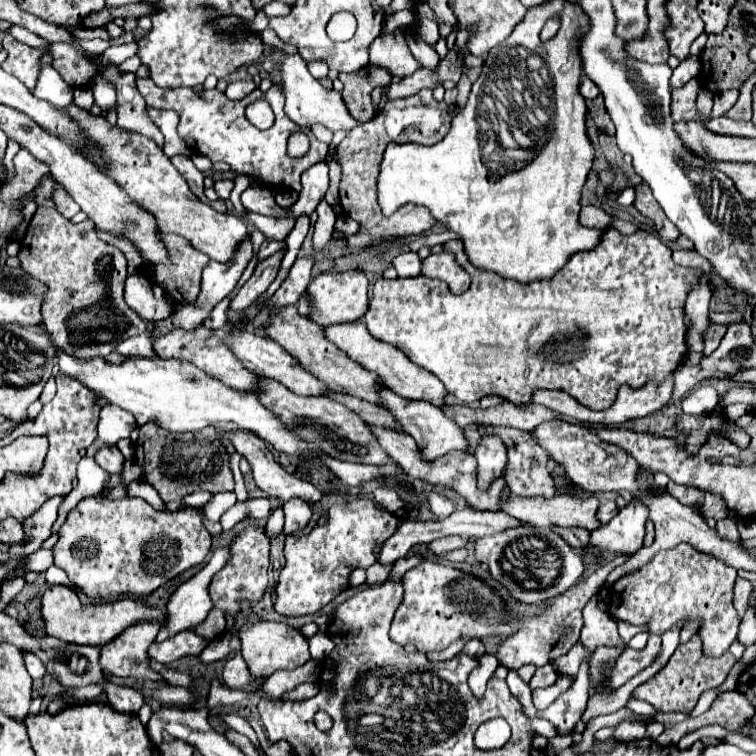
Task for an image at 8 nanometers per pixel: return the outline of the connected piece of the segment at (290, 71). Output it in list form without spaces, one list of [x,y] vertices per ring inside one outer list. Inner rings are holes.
[[[271,47],[271,55],[279,55],[279,67],[277,67],[277,73],[279,73],[279,83],[281,83],[281,89],[283,89],[283,95],[285,95],[285,115],[299,123],[299,125],[315,125],[315,123],[321,123],[325,125],[327,129],[331,131],[337,131],[337,129],[353,129],[357,125],[357,121],[349,115],[343,99],[341,99],[341,93],[337,91],[327,91],[307,69],[307,61],[301,59],[299,53],[285,53],[285,51],[279,51],[279,49],[273,49]]]

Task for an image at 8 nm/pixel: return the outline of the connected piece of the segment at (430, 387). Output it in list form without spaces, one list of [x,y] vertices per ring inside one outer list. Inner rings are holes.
[[[363,321],[329,325],[329,327],[323,327],[323,331],[325,331],[325,337],[333,345],[341,347],[341,351],[345,351],[349,355],[349,359],[353,359],[355,363],[361,363],[361,367],[365,367],[367,371],[373,371],[381,379],[381,383],[385,383],[385,387],[391,389],[393,393],[397,393],[405,399],[425,399],[437,407],[443,405],[443,397],[447,391],[441,385],[441,381],[437,377],[433,377],[431,373],[427,373],[423,367],[417,367],[411,359],[407,359],[407,355],[403,351],[397,351],[397,347],[391,347],[389,343],[379,341],[379,339],[373,339]]]

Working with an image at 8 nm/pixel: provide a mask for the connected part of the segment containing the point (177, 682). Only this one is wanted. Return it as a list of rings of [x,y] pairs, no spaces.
[[[149,659],[149,667],[151,667],[151,669],[155,669],[157,673],[160,673],[169,685],[181,686],[185,688],[189,688],[193,685],[193,681],[187,673],[176,670],[174,670],[174,672],[170,672],[167,666],[157,663],[155,659]]]

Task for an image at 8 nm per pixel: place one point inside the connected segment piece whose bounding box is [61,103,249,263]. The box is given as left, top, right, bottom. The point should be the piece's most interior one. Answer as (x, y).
(135, 163)

